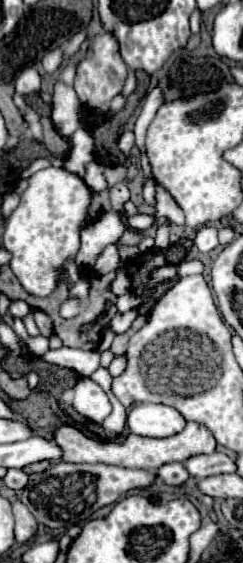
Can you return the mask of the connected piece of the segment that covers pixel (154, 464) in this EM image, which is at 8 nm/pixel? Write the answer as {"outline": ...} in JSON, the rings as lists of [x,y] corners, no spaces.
{"outline":[[[188,423],[184,431],[166,437],[166,439],[152,439],[152,437],[140,437],[130,433],[124,443],[104,443],[86,437],[82,431],[78,431],[72,425],[60,425],[54,433],[56,445],[62,449],[62,461],[70,463],[106,463],[106,465],[120,465],[120,467],[134,467],[134,469],[148,469],[156,471],[160,465],[166,463],[184,463],[188,457],[202,455],[202,453],[212,453],[216,449],[216,441],[212,433],[198,423]]]}

